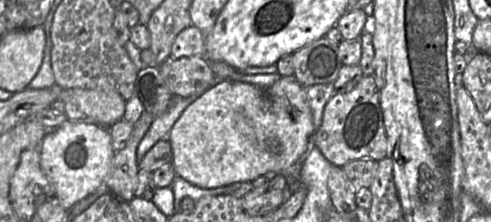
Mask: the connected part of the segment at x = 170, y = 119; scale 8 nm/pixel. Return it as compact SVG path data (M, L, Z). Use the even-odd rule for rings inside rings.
M174 96L169 108L154 120L139 143L136 152L137 165L146 153L161 139L169 140L169 132L186 108L198 97Z

